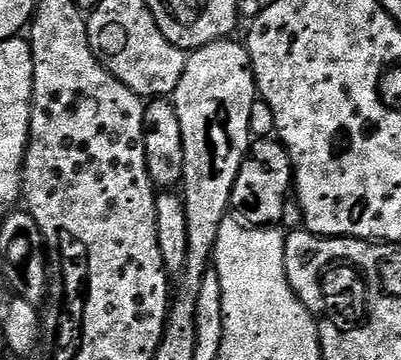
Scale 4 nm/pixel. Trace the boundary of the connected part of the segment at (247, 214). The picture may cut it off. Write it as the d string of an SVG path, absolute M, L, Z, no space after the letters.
M276 139L255 140L235 179L231 208L247 226L273 226L280 221L282 199L287 193L289 196L292 182L292 162L287 148Z

